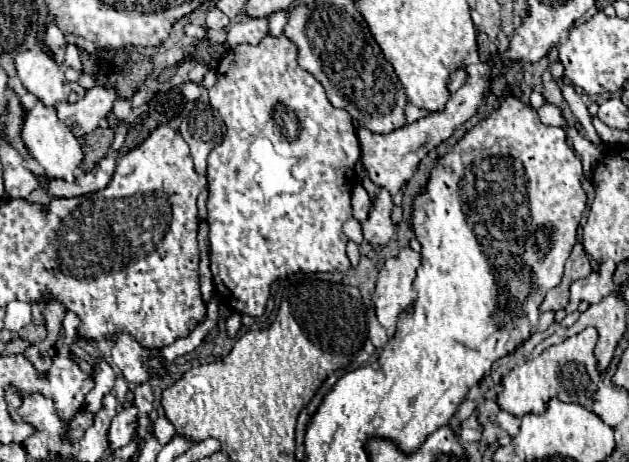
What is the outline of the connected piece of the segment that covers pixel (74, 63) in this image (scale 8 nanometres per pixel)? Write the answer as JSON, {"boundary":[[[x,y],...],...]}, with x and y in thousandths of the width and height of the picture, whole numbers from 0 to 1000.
{"boundary":[[[108,97],[108,102],[105,102],[105,128],[102,128],[102,141],[114,145],[114,149],[121,149],[121,154],[130,154],[130,136],[127,136],[121,97]]]}

